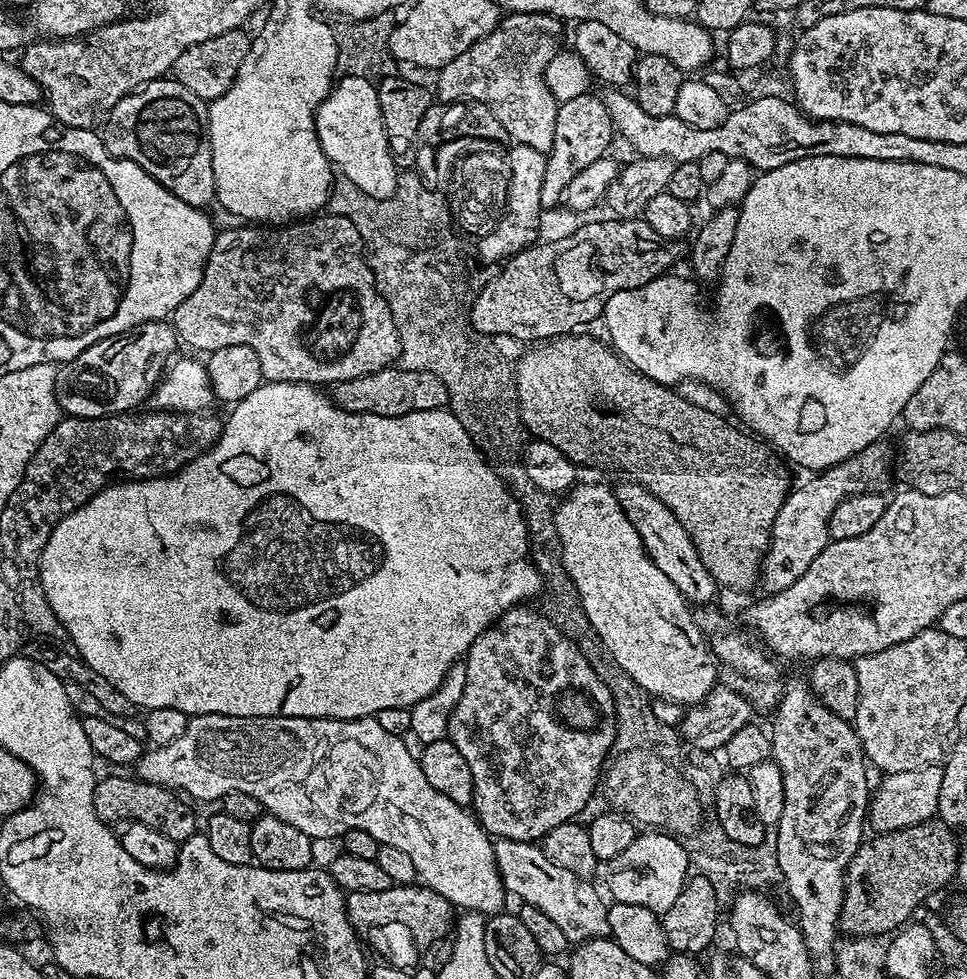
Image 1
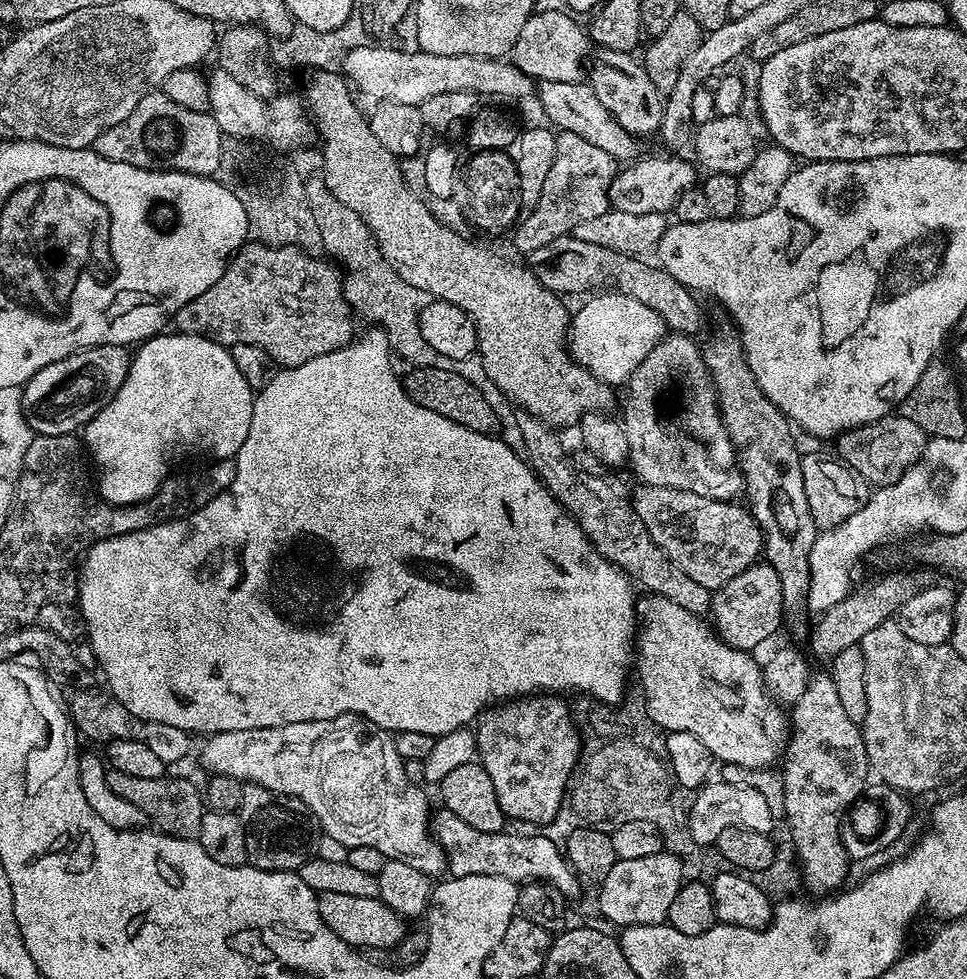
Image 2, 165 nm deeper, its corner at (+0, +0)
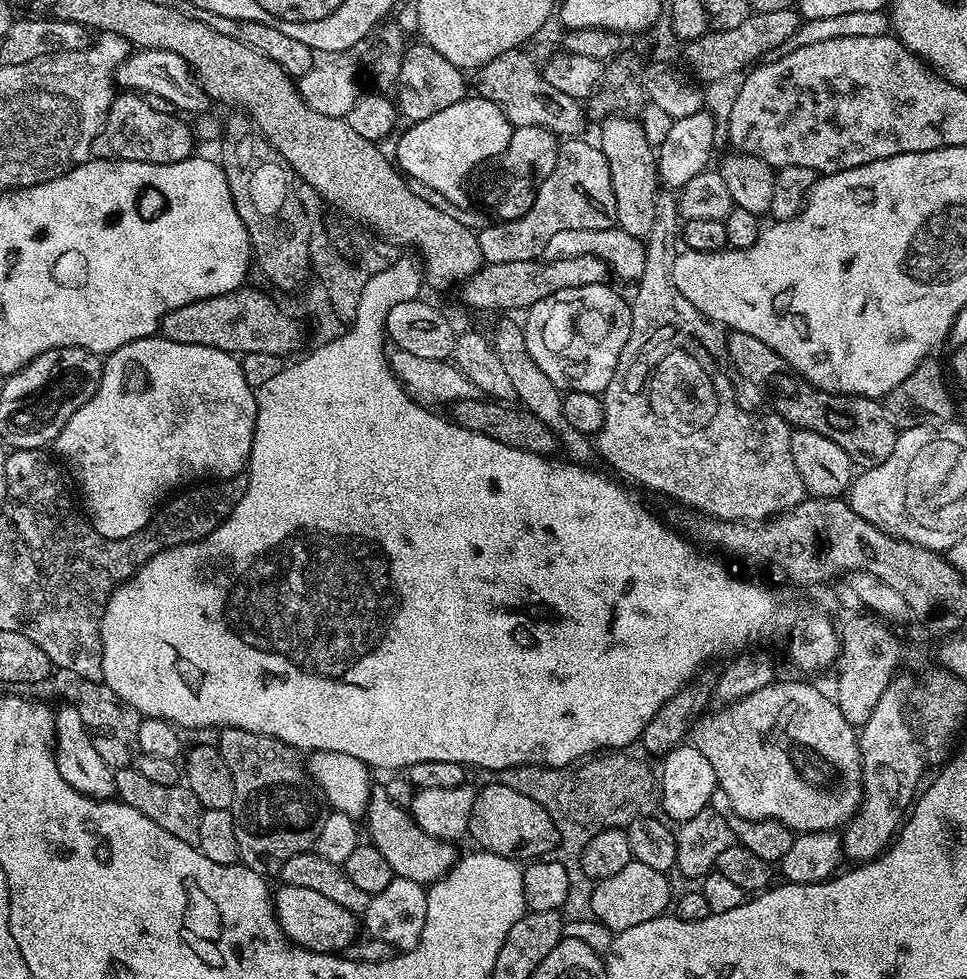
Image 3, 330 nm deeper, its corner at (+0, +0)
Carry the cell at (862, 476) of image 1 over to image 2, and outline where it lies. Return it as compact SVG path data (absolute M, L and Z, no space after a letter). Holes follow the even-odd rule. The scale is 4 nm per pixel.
M767 562L751 564L745 572L730 578L726 586L712 592L710 624L716 635L729 648L737 648L743 652L756 650L759 644L766 643L779 628L782 628L784 613L782 582L778 582L774 566Z

